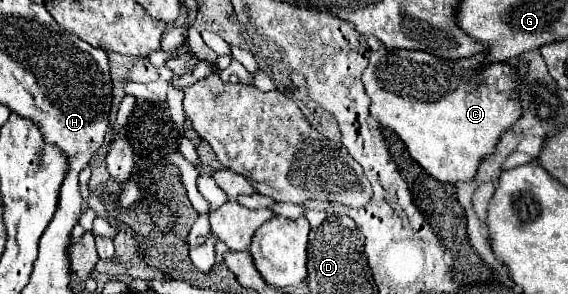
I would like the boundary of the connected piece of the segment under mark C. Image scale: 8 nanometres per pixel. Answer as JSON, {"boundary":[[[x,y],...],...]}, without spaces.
{"boundary":[[[381,46],[369,60],[363,72],[363,86],[371,98],[369,114],[385,128],[391,128],[407,146],[411,158],[423,166],[439,182],[455,184],[459,180],[473,180],[483,156],[493,152],[497,138],[517,122],[521,106],[517,102],[517,88],[513,82],[515,70],[503,62],[485,62],[485,54],[463,60],[443,60],[419,50],[389,50]]]}

